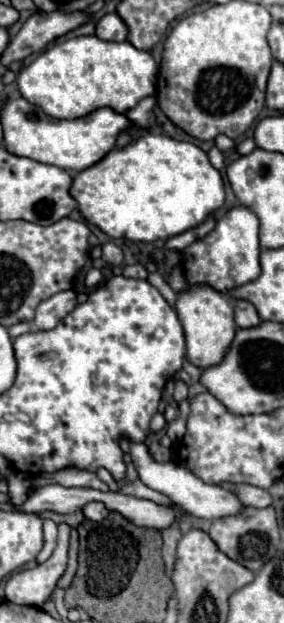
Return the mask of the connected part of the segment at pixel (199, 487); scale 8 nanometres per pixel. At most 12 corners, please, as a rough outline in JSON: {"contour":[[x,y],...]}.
{"contour":[[132,442],[140,480],[196,518],[236,516],[244,504],[180,464],[158,464]]}

